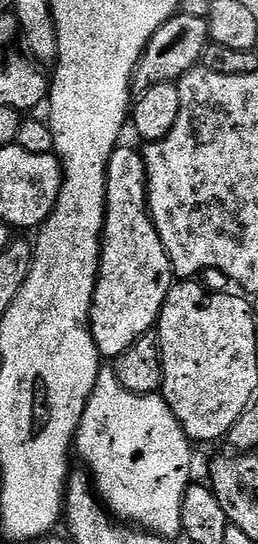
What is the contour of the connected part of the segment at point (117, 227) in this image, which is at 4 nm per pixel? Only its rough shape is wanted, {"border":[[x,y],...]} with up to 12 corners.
{"border":[[114,148],[89,328],[102,357],[154,331],[173,267],[145,157]]}

